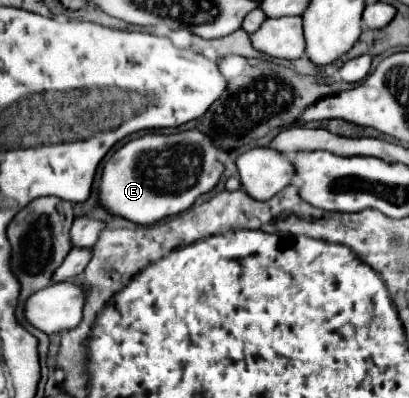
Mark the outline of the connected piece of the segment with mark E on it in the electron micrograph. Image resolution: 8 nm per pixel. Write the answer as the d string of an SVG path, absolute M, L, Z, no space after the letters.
M196 129L176 135L150 133L136 137L106 161L98 185L98 201L110 215L136 225L152 225L170 215L178 215L186 211L198 195L216 187L224 171L218 153L218 147Z

